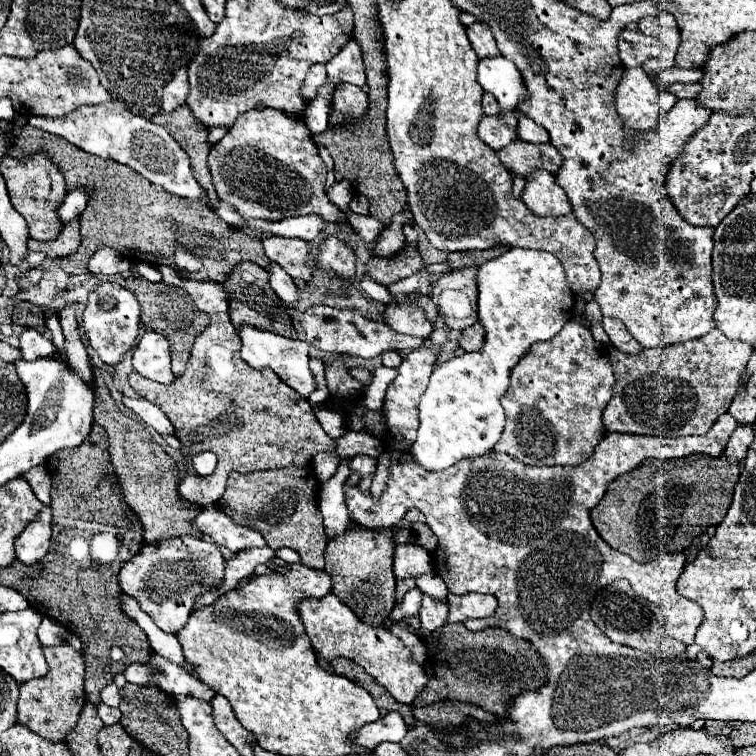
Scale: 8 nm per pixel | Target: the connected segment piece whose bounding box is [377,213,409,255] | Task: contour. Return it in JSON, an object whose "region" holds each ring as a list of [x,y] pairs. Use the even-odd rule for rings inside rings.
{"region":[[[399,213],[399,215],[393,217],[391,225],[385,227],[383,235],[379,237],[379,243],[377,243],[377,253],[379,253],[379,255],[383,255],[383,253],[393,255],[395,251],[399,251],[399,249],[403,247],[403,243],[405,243],[403,227],[405,227],[407,223],[409,223],[409,217],[403,215],[403,213]]]}

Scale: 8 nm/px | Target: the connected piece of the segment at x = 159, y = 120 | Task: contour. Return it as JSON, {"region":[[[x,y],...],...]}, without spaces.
{"region":[[[187,105],[175,109],[175,113],[159,113],[151,121],[161,125],[161,127],[165,127],[167,133],[189,155],[193,175],[195,175],[197,183],[205,189],[207,197],[211,199],[209,207],[215,209],[217,195],[215,195],[215,189],[213,189],[213,183],[211,183],[211,173],[209,173],[209,165],[207,165],[207,155],[209,155],[209,151],[213,147],[213,145],[207,145],[209,143],[207,141],[209,129],[193,115],[193,111]]]}

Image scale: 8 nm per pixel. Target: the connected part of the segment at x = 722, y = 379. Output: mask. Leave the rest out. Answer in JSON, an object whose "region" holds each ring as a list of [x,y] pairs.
{"region":[[[719,329],[695,341],[643,349],[635,355],[613,347],[609,361],[617,381],[613,385],[613,397],[603,411],[605,429],[659,437],[705,435],[717,417],[727,413],[733,397],[739,393],[751,353],[751,345],[731,341]]]}

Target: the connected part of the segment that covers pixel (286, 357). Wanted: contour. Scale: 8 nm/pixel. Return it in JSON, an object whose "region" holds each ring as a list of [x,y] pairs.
{"region":[[[247,325],[239,331],[239,337],[243,341],[241,355],[249,365],[253,365],[255,369],[261,369],[261,367],[273,369],[285,385],[289,385],[303,399],[309,401],[309,395],[317,389],[317,383],[315,383],[315,377],[309,369],[309,345],[305,341],[285,339],[281,335],[267,333],[267,331],[261,331],[261,329],[255,329],[255,327],[247,327]]]}

